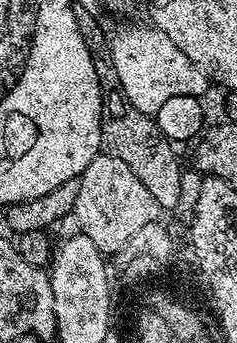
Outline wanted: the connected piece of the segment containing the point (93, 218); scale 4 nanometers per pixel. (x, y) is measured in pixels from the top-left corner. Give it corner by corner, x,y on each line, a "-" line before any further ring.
108,153
96,155
79,176
79,193
75,197
72,218
77,219
80,234
91,237
102,253
116,253
128,248
133,235
143,229
143,225
158,222
159,208
155,197
131,173
131,165
119,157

